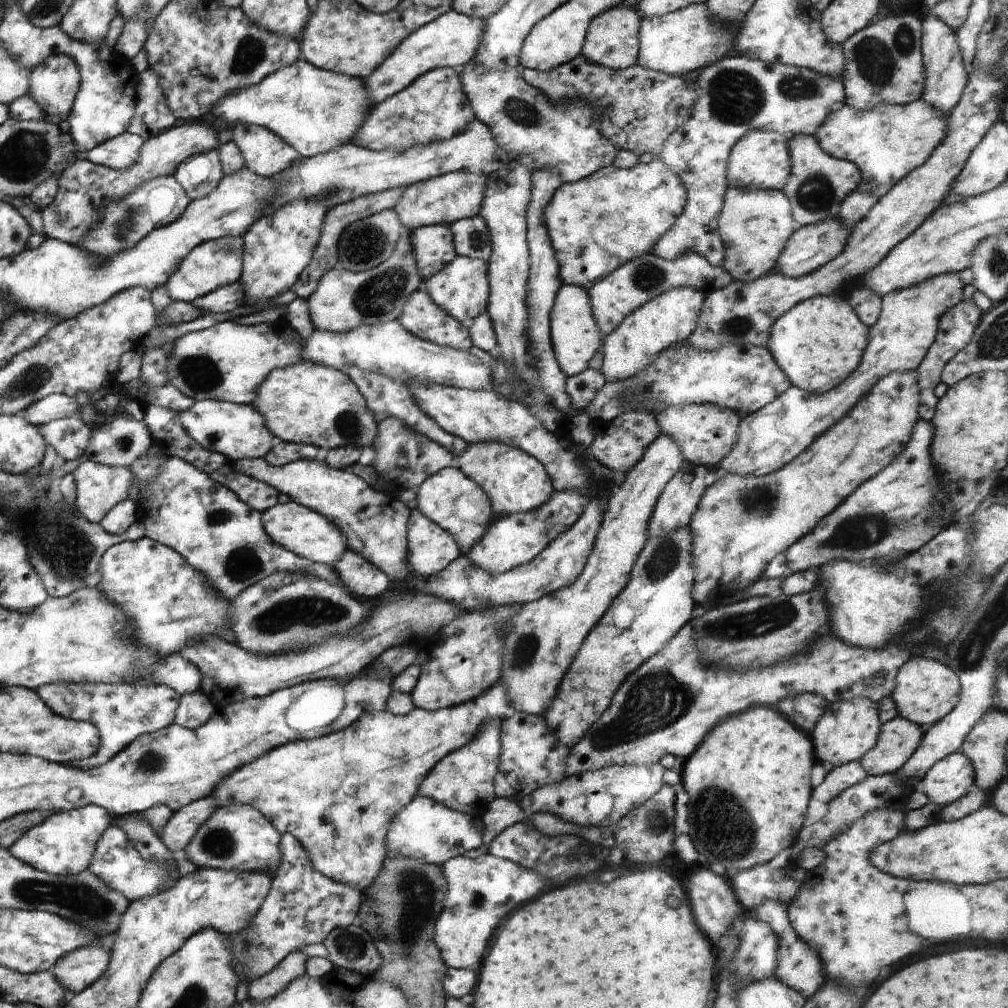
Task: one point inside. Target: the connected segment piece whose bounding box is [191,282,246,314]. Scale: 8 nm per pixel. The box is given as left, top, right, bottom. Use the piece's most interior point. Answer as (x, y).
(223, 299)

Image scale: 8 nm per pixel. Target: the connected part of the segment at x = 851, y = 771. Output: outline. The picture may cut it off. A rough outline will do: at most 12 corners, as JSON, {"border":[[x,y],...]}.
{"border":[[859,761],[833,767],[811,798],[829,803],[868,776]]}

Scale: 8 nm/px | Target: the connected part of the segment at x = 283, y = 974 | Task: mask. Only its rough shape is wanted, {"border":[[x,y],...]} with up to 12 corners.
{"border":[[288,954],[250,982],[248,999],[274,998],[306,973],[307,958]]}

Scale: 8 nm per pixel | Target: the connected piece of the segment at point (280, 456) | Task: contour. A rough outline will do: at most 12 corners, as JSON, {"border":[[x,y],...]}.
{"border":[[276,440],[265,459],[271,465],[323,461],[328,451]]}

